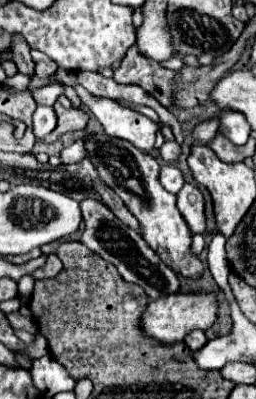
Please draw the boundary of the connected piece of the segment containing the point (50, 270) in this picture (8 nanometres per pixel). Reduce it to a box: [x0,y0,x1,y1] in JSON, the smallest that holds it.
[32,253,62,279]

